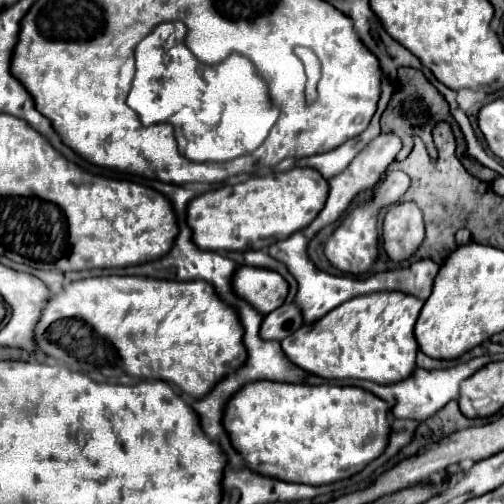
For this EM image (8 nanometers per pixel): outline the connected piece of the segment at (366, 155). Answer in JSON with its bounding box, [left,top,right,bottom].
[328,133,402,195]

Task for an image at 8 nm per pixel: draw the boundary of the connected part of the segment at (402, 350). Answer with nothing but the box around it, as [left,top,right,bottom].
[280,291,424,385]

